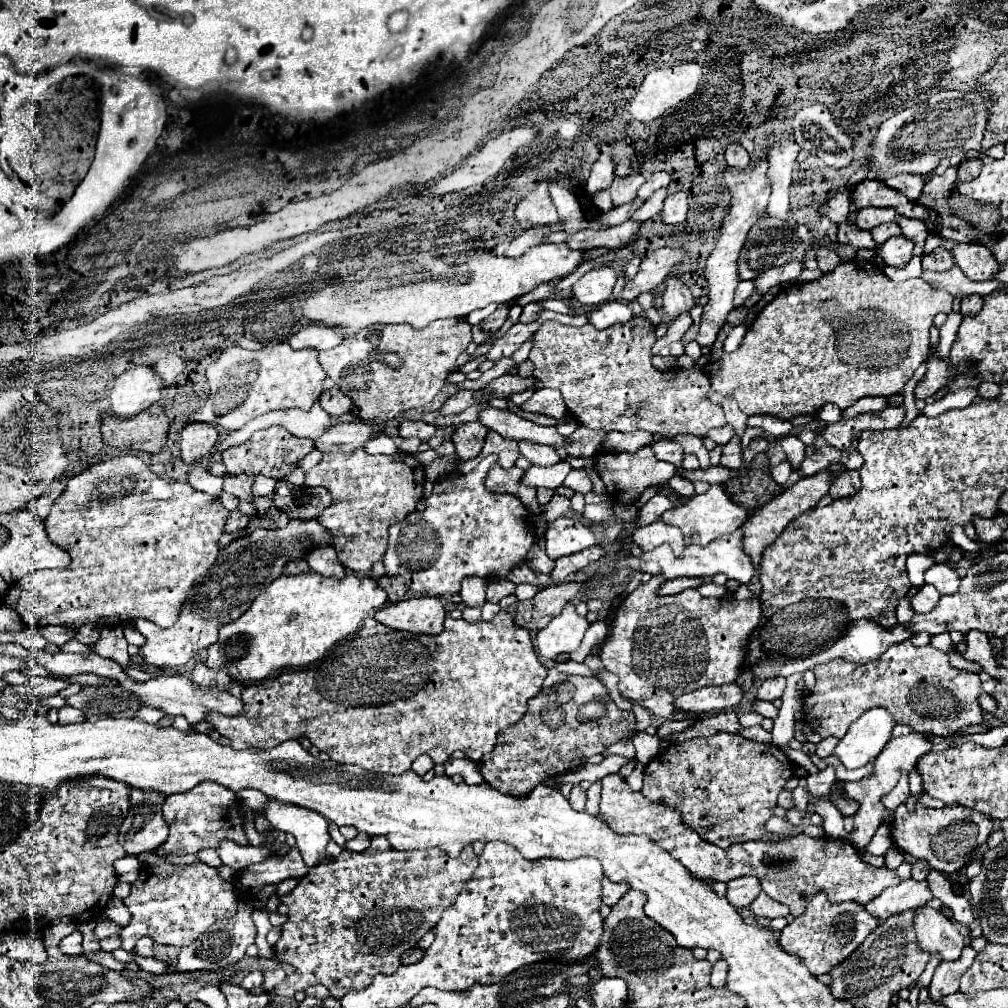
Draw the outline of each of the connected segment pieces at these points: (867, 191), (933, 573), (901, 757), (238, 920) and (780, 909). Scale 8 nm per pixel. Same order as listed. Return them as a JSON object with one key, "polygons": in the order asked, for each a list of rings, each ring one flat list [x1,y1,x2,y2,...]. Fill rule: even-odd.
{"polygons":[[[860,181,854,185,854,191,850,195,852,203,856,205,856,209,862,209,866,205,876,205,876,207,894,207,898,211,898,215,902,217,916,217,920,221,928,221,928,219,936,219,932,217,932,211,920,207,918,203,906,199,904,195,900,195,898,191,886,187,882,181]],[[934,563,926,571,926,583,928,585,934,585,942,595,950,595,950,593,956,591,956,587,960,587,960,577,948,565]],[[910,733,910,735,904,735,904,737,896,737,896,739,890,739,888,741,888,747,884,747,884,751,876,757,874,761,874,775,870,777,864,777,862,781,856,781,856,783,838,783,840,789,854,801,860,803,860,809,858,813,854,815,854,829,847,837,847,840,852,843,859,851,864,850,866,845,870,843,870,839,874,837,876,829,880,827,882,823,882,815,884,815,884,805,880,801,882,795,886,795,890,789,896,787,900,775,908,775,914,767,916,767,916,761,920,755,928,753,932,749,932,743,930,743,930,735,928,733]],[[240,899,238,905,240,905,238,913,232,919,224,919,224,921,216,923,210,931,198,935,198,939,192,945,184,947,178,955,178,965,171,967,171,970,168,969,166,973,202,971,202,969,204,971,216,971,216,969,222,969,226,965,240,961,246,955,248,945,252,945,254,939,256,939,256,927,254,927,254,921,252,921,250,899]],[[760,893,758,899,748,905,748,909,750,909,754,915,758,915,758,917,768,917,768,919,786,917,786,915,790,913,786,905,780,905,778,901,770,899,766,893]]]}

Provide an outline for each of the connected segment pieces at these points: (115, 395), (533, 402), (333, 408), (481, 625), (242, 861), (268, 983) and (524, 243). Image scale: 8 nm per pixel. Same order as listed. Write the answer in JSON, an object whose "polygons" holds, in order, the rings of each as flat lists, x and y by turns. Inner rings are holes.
{"polygons":[[[132,365,114,383,110,411,118,417,132,417,162,399,164,381,152,365]],[[538,389,538,391,534,391,534,395,526,403,520,405,520,409,526,411,526,413,542,413,542,415,554,417,558,421,564,419,564,415,566,415,562,395,556,389]],[[332,387,332,389,326,389,322,395,320,395,320,405,322,409,328,413,328,415,342,415,342,413,348,413,350,407,352,407,352,399,346,397,338,387]],[[500,611,492,621,476,621,476,623,468,623,464,619,452,619,452,617,446,617,446,629,438,635,416,635,416,633,406,633,406,631,396,631,396,629,390,629,382,623,378,623,376,619,368,617,360,631,356,631,356,643,352,643,352,647,356,647,356,651,360,651,360,659,356,659,356,663,348,663,348,667,340,667,340,671,336,671,336,675,332,675,332,653,328,653,324,659,316,661,312,667,306,667,306,669,290,669,290,671,284,671,276,677,270,677,270,679,264,679,264,683,250,683,250,685,244,685,242,689,242,695,240,699,244,701,244,709,242,713,238,715,216,715,216,713,210,713,206,715,206,721,222,735,230,741,230,745,236,749,236,751,242,751,242,749,248,749,248,747,256,747,256,749,268,749,268,747,276,747,288,739,300,739,300,737,306,737,310,739,310,743,314,747,318,747,322,753,328,753,332,761,336,763,352,763,352,765,360,765,360,767,366,767,368,771,374,771,374,773,390,773,390,775,400,775,404,771,410,769,410,765,414,763,414,759,422,753,430,755,434,763,446,763,446,759,454,753,454,751,464,751,466,757,470,761,478,761,482,755,486,755,488,751,494,749,496,745,496,735,498,731,510,727,512,723,518,723,524,713,526,713,526,703,528,699,536,697,538,691,542,689,542,681,544,677,548,675,548,669,540,663,536,651,534,651,534,645,532,645,532,639,530,639,530,633,522,627,516,627,514,625,514,619,506,613,506,611],[352,691,360,691,360,695,368,695,368,691,404,691,404,695,400,695,400,699,396,699,396,703,376,703,376,707,352,707,352,703,336,703,336,699,328,699,328,695,352,695]],[[226,841,222,847,218,847,220,859,228,867,232,867,234,871,244,871,252,863,262,863,262,861,266,861,274,853,276,851,272,851,268,847,254,847,254,845,238,847,238,845,232,845,230,841]],[[270,969,270,971,264,971,264,989,266,989,266,991,272,991,284,977,286,977,284,969]],[[556,223,556,225,546,225,546,227,534,227,534,229,528,229,528,231,520,233,516,239,512,239,506,255,511,258,521,257,522,253,526,252,526,249,542,243,544,231,554,231,554,229,562,229,562,225]]]}

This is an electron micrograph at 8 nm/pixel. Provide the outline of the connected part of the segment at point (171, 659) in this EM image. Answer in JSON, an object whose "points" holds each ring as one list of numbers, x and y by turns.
{"points":[[178,615,178,621,166,629,148,619,136,619,134,627,146,637,146,643,140,647,140,657,150,667,184,667,200,649,208,649,216,643,216,633,220,631,216,619,192,619,192,615]]}

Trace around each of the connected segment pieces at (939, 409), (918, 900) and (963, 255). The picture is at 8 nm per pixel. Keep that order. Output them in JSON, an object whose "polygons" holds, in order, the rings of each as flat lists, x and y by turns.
{"polygons":[[[956,389,956,391,948,391,942,399,938,399,938,401,934,401,932,405,926,405,924,409,922,409,922,413,926,413,928,417,936,417,936,415,940,415,940,413,944,413,944,411,948,411,948,409,964,409,964,407,968,407,972,401,974,401,974,397,978,395,978,391,976,389]],[[908,879,908,881,900,881,894,887,888,887,882,895,872,899,866,907,868,911,872,911,872,915,884,921,890,915,922,907,930,899,932,899,932,891,930,891,928,881]],[[950,243,948,251,954,255,956,265,972,281,992,279,996,267,1000,267,988,247,980,243]]]}

